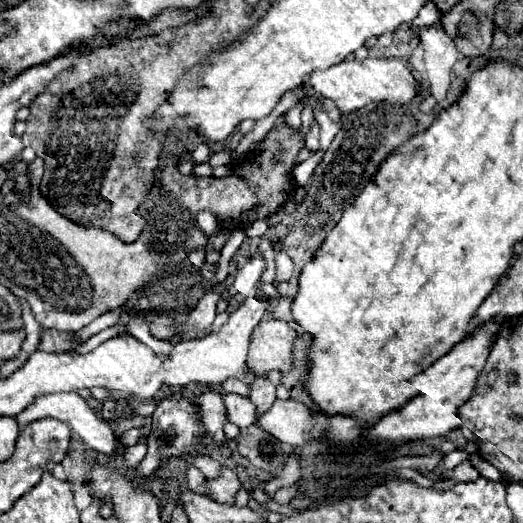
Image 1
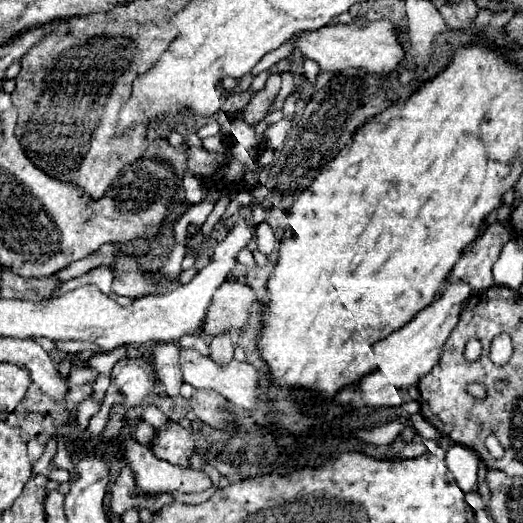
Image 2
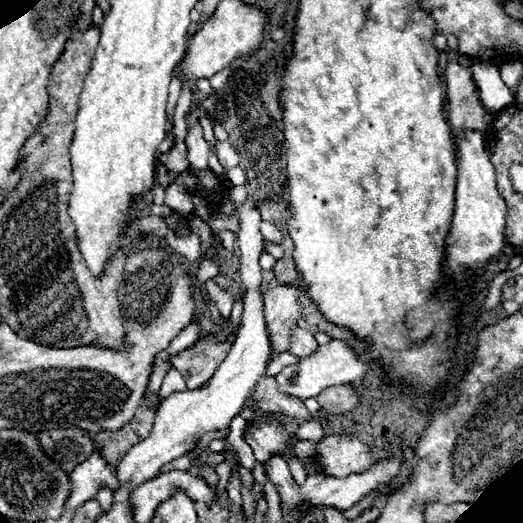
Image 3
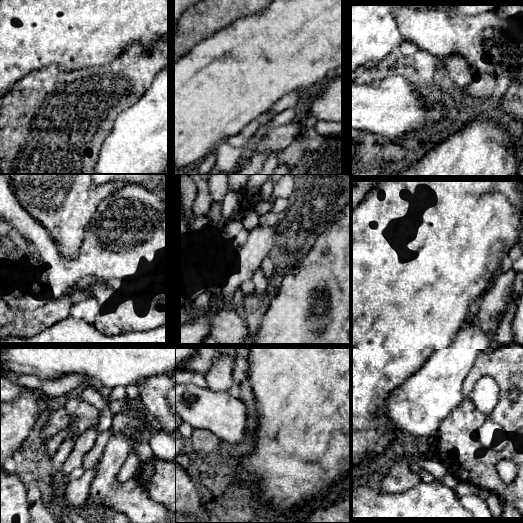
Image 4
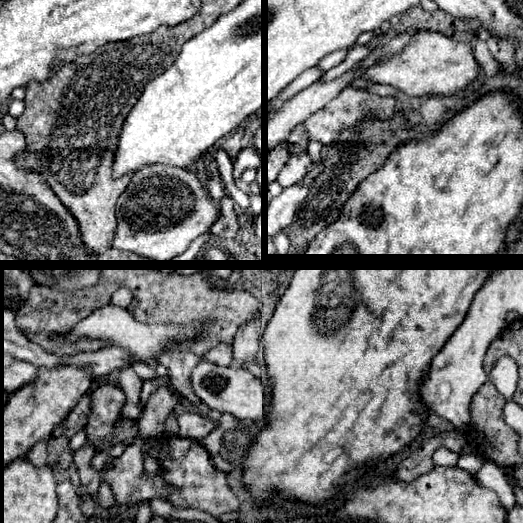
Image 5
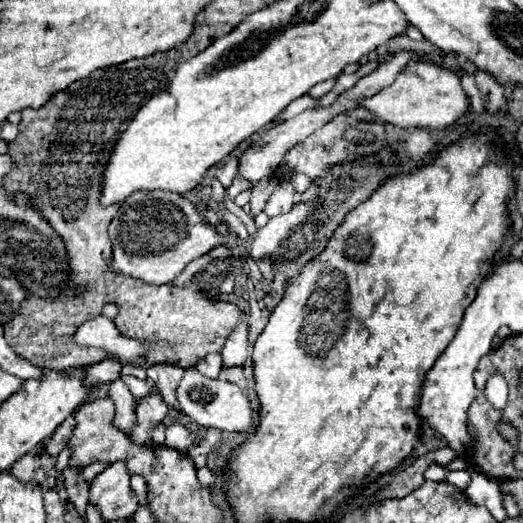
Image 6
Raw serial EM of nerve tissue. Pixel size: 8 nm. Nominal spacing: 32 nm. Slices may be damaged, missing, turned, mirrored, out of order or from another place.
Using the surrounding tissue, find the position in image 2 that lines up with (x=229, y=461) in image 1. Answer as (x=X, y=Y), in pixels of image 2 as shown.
(x=183, y=421)

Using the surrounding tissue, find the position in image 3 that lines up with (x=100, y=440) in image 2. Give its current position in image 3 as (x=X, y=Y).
(x=285, y=502)

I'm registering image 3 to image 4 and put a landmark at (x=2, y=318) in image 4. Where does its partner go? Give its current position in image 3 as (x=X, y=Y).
(x=116, y=438)

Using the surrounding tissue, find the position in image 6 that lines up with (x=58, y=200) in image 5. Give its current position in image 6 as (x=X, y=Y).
(x=51, y=223)

